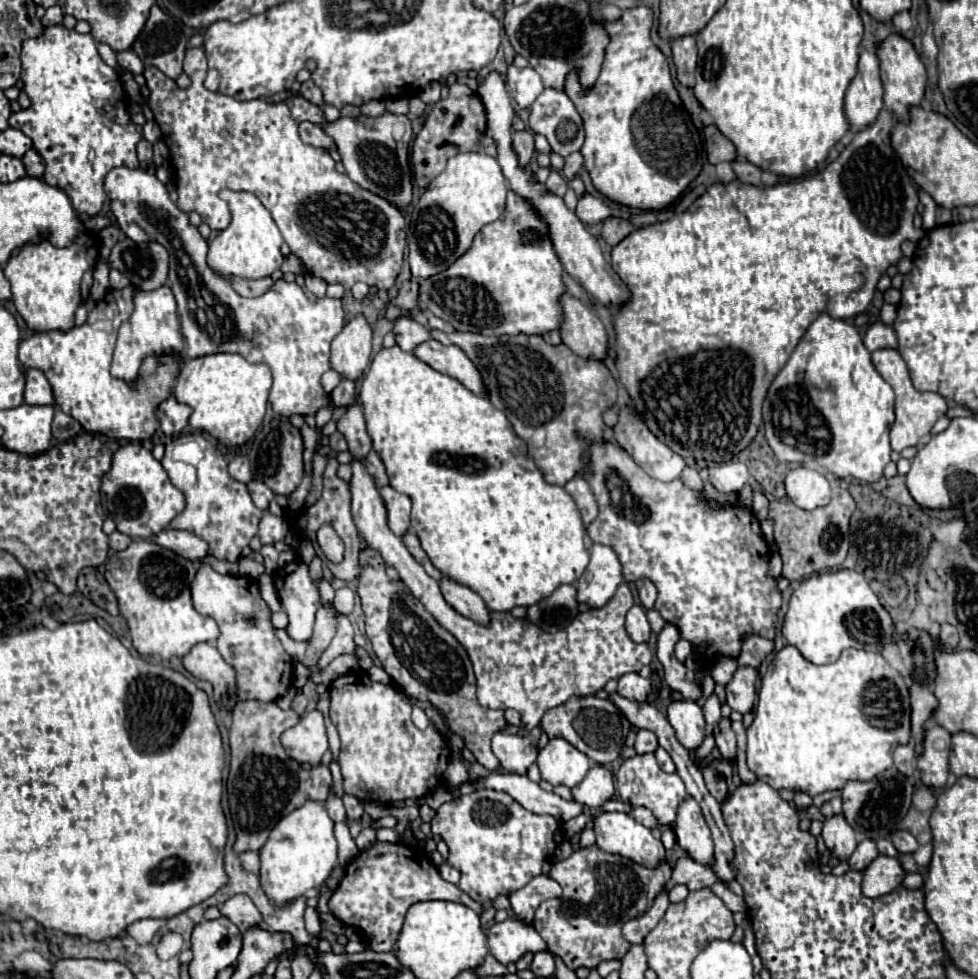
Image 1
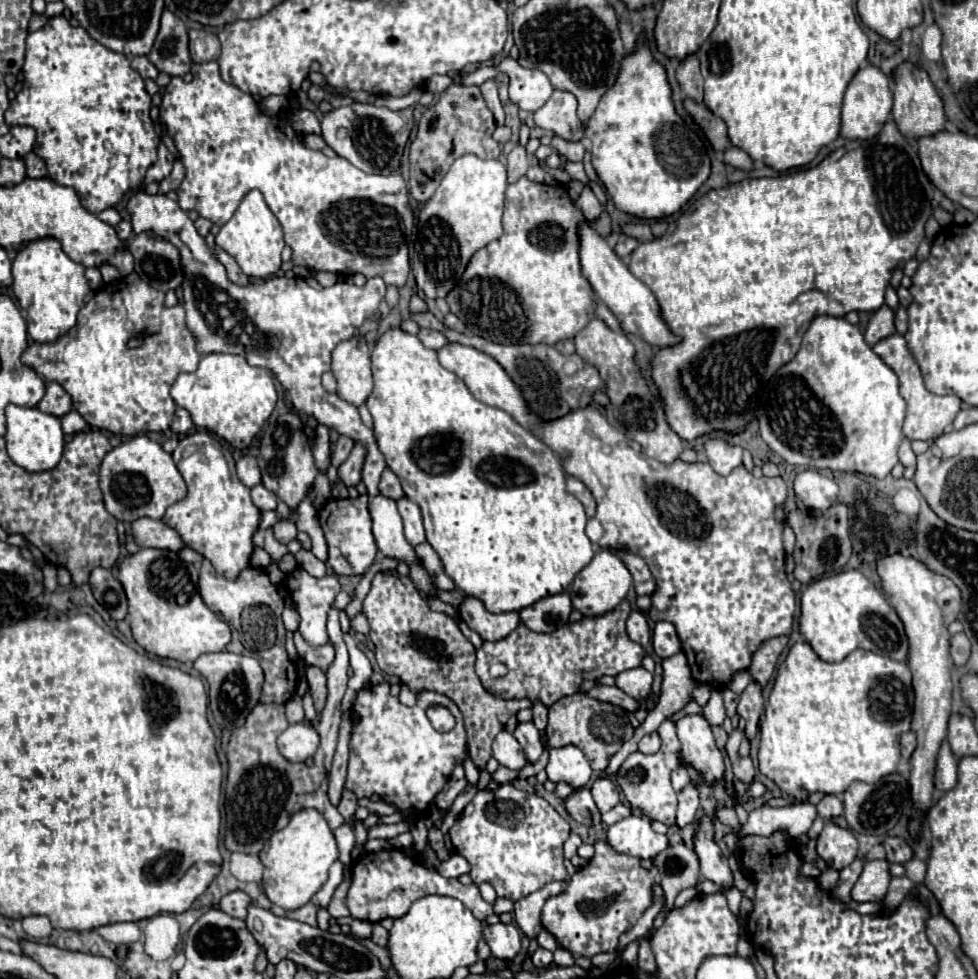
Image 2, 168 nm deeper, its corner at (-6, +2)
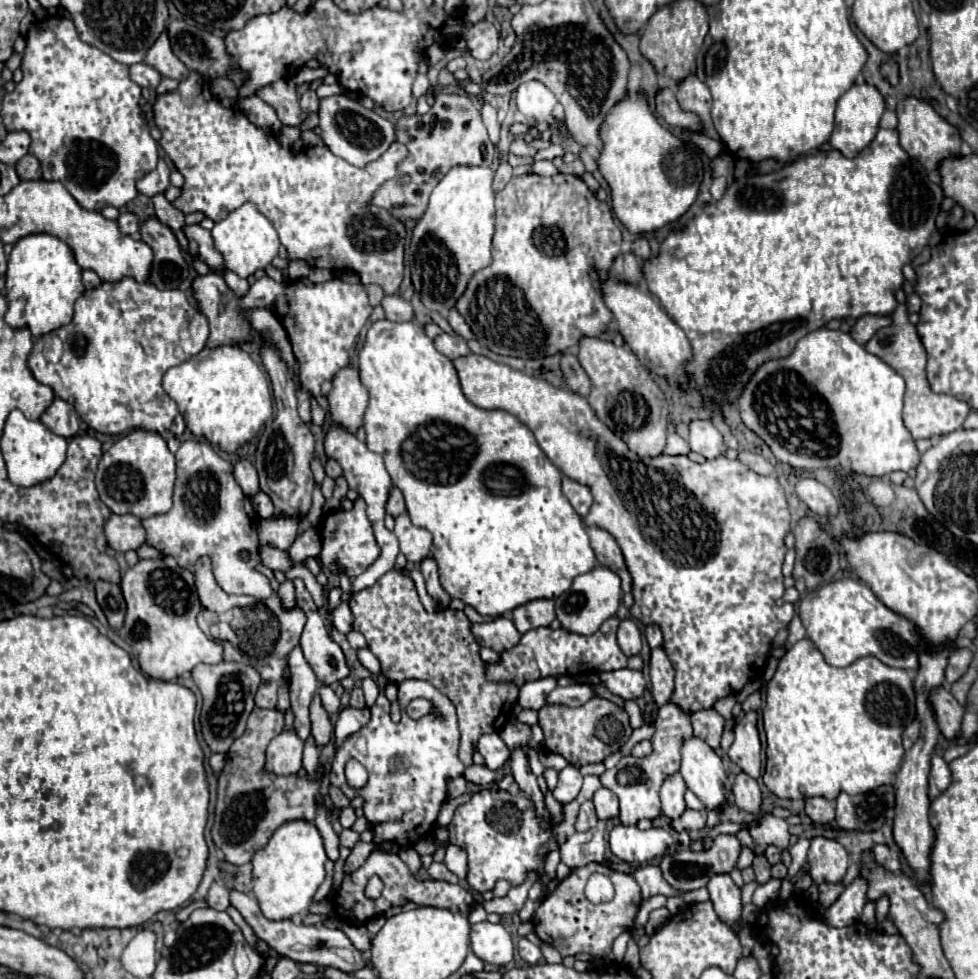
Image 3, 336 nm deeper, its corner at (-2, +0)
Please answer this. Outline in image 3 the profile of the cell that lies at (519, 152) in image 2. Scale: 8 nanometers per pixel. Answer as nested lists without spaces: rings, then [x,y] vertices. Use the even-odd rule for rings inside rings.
[[[502,162],[494,174],[494,182],[492,182],[492,188],[494,192],[500,192],[512,178],[512,166],[508,162]]]

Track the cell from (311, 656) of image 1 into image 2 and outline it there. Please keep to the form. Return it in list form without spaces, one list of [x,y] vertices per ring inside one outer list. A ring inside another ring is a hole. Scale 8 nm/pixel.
[[[306,666],[304,674],[306,674],[306,680],[310,684],[310,692],[312,692],[316,710],[320,712],[324,702],[326,702],[326,672],[318,666]]]

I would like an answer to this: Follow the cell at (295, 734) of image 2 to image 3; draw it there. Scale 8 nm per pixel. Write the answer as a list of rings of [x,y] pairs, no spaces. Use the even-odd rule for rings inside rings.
[[[294,730],[278,734],[266,750],[264,770],[276,776],[290,776],[302,768],[302,750],[304,742],[296,736]]]

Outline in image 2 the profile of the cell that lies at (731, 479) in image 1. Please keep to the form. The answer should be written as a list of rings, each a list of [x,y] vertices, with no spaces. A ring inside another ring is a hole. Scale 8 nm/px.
[[[710,440],[710,442],[706,442],[704,448],[706,448],[710,466],[722,476],[728,476],[728,472],[732,472],[734,468],[738,468],[742,464],[742,448],[740,446],[728,446],[722,440]]]

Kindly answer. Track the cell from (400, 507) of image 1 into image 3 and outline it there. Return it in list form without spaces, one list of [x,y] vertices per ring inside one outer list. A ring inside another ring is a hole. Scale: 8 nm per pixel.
[[[400,514],[396,518],[396,528],[394,534],[398,538],[400,544],[400,552],[410,560],[410,562],[422,562],[424,558],[428,558],[430,554],[430,546],[432,546],[432,534],[424,528],[416,528],[408,514]]]

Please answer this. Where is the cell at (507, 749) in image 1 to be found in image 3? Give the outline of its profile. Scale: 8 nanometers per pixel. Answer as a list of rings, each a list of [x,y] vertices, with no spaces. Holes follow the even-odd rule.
[[[484,734],[478,742],[478,752],[490,770],[498,770],[510,758],[510,750],[498,734]]]

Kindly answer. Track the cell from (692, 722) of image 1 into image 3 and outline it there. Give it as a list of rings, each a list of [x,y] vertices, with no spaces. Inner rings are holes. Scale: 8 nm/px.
[[[692,736],[684,742],[680,774],[706,810],[722,810],[728,774],[720,756],[704,740]]]

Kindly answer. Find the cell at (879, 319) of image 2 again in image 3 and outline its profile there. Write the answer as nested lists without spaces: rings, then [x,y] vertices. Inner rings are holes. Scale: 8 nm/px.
[[[866,314],[862,318],[856,320],[856,324],[850,328],[850,336],[860,342],[860,346],[864,346],[878,328],[882,326],[888,326],[890,324],[890,316],[872,316],[872,314]]]

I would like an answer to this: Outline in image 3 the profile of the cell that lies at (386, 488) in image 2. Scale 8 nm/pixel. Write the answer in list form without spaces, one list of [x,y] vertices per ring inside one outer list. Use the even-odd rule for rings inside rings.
[[[398,488],[392,490],[392,494],[388,498],[388,504],[386,504],[386,512],[392,514],[394,518],[400,516],[402,512],[406,512],[406,502],[404,502],[404,496],[402,496],[402,492]]]

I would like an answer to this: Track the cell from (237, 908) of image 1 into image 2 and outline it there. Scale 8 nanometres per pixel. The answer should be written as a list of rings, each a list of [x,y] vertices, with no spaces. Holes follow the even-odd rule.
[[[230,892],[220,900],[220,910],[230,914],[232,918],[246,920],[248,904],[252,904],[252,898],[246,892]]]

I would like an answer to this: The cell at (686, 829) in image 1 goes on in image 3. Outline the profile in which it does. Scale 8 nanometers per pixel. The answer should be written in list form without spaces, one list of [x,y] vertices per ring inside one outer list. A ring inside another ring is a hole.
[[[716,874],[708,882],[710,900],[714,904],[714,910],[718,918],[734,928],[742,922],[742,900],[740,900],[740,888],[732,882],[728,874]]]

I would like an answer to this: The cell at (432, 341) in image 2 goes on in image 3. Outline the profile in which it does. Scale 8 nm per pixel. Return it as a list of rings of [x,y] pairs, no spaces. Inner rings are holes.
[[[440,334],[434,342],[436,342],[438,352],[442,352],[444,356],[448,356],[450,360],[456,360],[456,358],[462,358],[462,356],[468,356],[470,354],[470,348],[468,348],[466,340],[460,338],[460,336]]]

